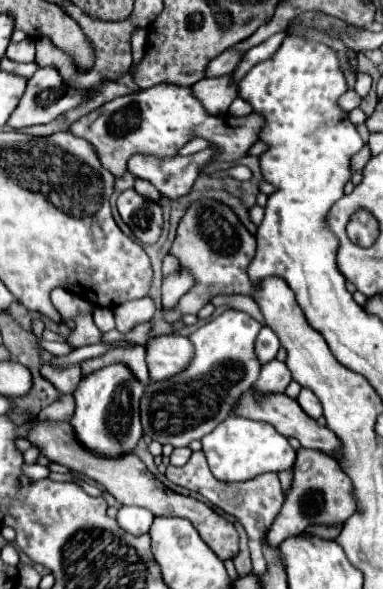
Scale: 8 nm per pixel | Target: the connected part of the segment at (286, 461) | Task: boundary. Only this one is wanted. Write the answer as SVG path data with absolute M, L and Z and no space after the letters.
M234 414L202 438L202 450L212 474L224 482L244 482L264 472L290 470L296 460L296 450L288 444L288 438L278 434L268 422L256 422Z

